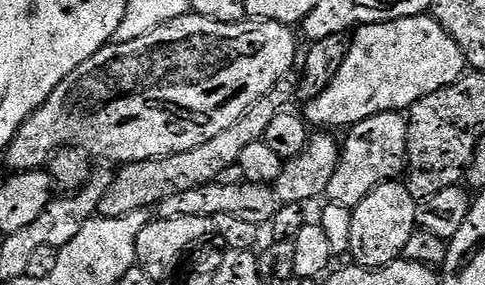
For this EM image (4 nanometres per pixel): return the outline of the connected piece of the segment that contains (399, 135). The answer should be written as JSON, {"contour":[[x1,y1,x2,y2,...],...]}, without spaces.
{"contour":[[381,113,364,119,358,125,353,126,345,134,338,154,338,166,328,183,324,194,325,200,331,205,343,205,353,210,363,199,378,185,385,181,392,181,403,176,406,168,406,144,408,143,408,131,406,130,407,118,402,113]]}

